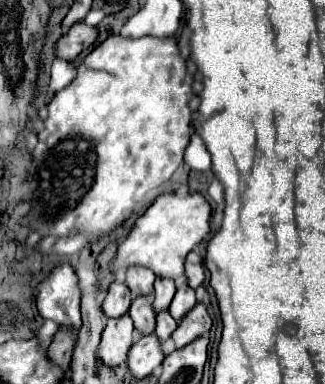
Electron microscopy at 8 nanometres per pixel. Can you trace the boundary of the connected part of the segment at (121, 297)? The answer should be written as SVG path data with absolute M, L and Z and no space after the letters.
M111 283L109 287L109 293L103 301L103 313L107 317L123 317L127 311L129 311L129 305L131 305L131 291L129 287L125 287L125 283Z

